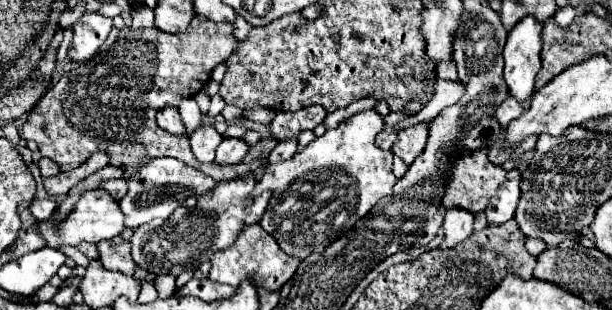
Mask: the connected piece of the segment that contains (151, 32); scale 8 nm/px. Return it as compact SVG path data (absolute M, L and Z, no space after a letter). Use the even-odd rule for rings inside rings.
M195 17L189 25L189 29L181 35L171 35L165 31L159 31L155 27L135 31L133 39L115 39L111 47L101 51L95 59L81 63L73 71L65 73L49 93L33 107L27 121L19 129L19 135L23 139L33 139L41 151L43 157L55 161L63 171L71 171L77 165L81 165L85 159L91 157L97 149L103 149L109 153L111 163L125 165L127 175L131 177L135 169L141 169L143 161L141 157L175 157L179 161L185 161L187 165L195 167L197 171L213 177L219 181L229 181L233 177L247 177L253 175L257 181L265 175L265 165L261 161L251 163L237 163L237 165L217 165L217 163L199 163L191 149L187 135L171 135L163 131L155 123L155 115L165 105L177 105L183 97L193 97L193 93L199 93L211 79L211 71L223 63L227 57L231 57L237 51L239 41L233 35L231 23L213 23L207 17Z

